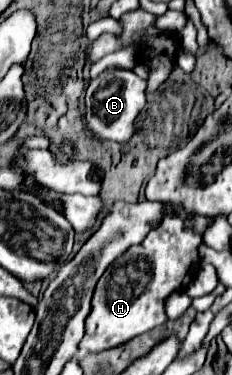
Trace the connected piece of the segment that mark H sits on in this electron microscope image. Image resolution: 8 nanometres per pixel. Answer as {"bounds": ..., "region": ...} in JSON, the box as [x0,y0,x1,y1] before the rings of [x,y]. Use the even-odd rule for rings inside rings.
{"bounds":[79,204,201,354],"region":[[[167,204],[179,212],[179,216],[165,216],[163,222],[153,228],[141,244],[127,248],[99,278],[91,312],[85,320],[85,336],[79,344],[83,354],[97,354],[107,348],[119,346],[143,332],[149,332],[157,326],[163,326],[169,318],[165,312],[165,300],[179,290],[185,290],[187,284],[195,278],[199,270],[199,244],[201,238],[195,232],[185,230],[183,218],[187,212],[173,204]]]}

